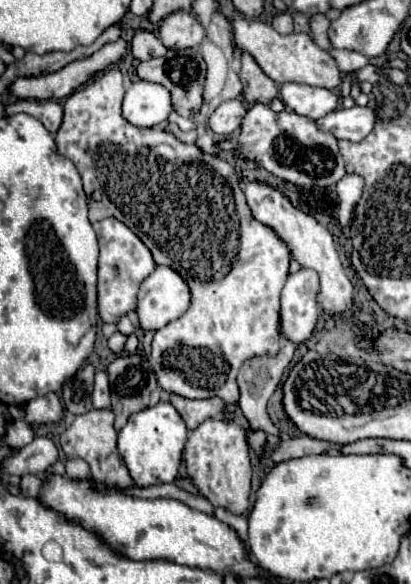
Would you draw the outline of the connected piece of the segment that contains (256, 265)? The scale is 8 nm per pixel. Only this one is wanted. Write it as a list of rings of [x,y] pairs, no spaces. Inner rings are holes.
[[[107,69],[101,77],[97,77],[93,83],[85,85],[81,91],[77,89],[63,105],[65,109],[65,117],[63,117],[63,125],[59,129],[59,133],[55,135],[55,143],[57,149],[63,157],[71,159],[83,179],[83,187],[87,193],[87,205],[89,205],[89,221],[95,223],[99,219],[105,217],[115,217],[119,221],[123,221],[153,253],[153,259],[157,265],[167,265],[171,269],[175,269],[189,285],[191,289],[191,307],[187,309],[187,313],[183,313],[179,319],[171,321],[169,325],[165,325],[163,329],[159,329],[153,337],[153,351],[151,351],[151,369],[157,375],[157,381],[161,385],[161,389],[165,389],[167,393],[177,393],[181,397],[187,399],[209,399],[209,397],[221,397],[227,403],[237,403],[239,399],[239,387],[237,387],[237,371],[241,367],[241,363],[245,359],[251,359],[255,355],[275,355],[281,345],[285,343],[281,333],[279,333],[279,293],[281,287],[285,285],[287,273],[289,273],[289,261],[291,261],[291,253],[287,249],[287,245],[275,235],[275,231],[263,223],[256,221],[251,214],[251,210],[247,205],[245,195],[238,185],[233,185],[229,181],[225,181],[225,177],[221,175],[221,171],[215,167],[215,173],[211,173],[207,169],[207,163],[227,163],[223,159],[219,159],[217,155],[207,155],[203,151],[199,151],[195,145],[185,145],[181,141],[177,141],[173,135],[169,135],[165,131],[165,143],[163,141],[153,141],[153,133],[149,129],[139,129],[135,125],[131,125],[123,115],[121,115],[121,101],[123,101],[125,89],[123,89],[123,73],[119,69]],[[91,189],[103,189],[103,199],[101,201],[93,201],[91,199]]]

